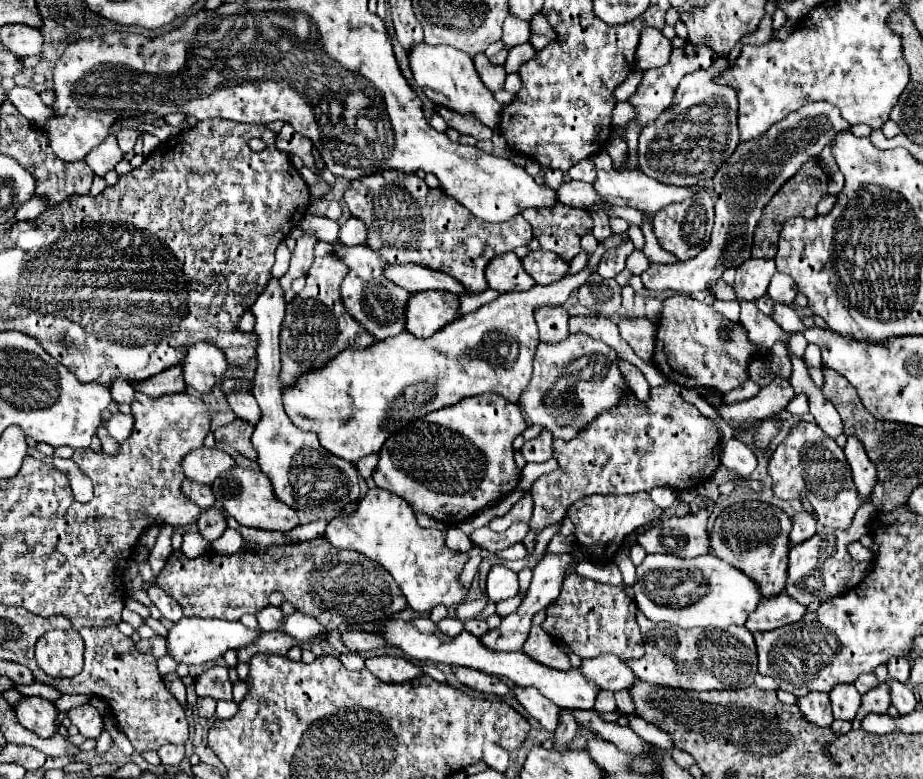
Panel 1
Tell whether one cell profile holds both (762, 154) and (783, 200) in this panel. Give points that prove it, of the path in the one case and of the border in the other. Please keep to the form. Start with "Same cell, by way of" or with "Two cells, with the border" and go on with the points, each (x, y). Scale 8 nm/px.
Two cells, with the border (751, 258), (753, 234), (760, 222), (764, 207), (782, 188), (782, 185), (791, 178), (794, 178), (807, 162), (816, 160)

